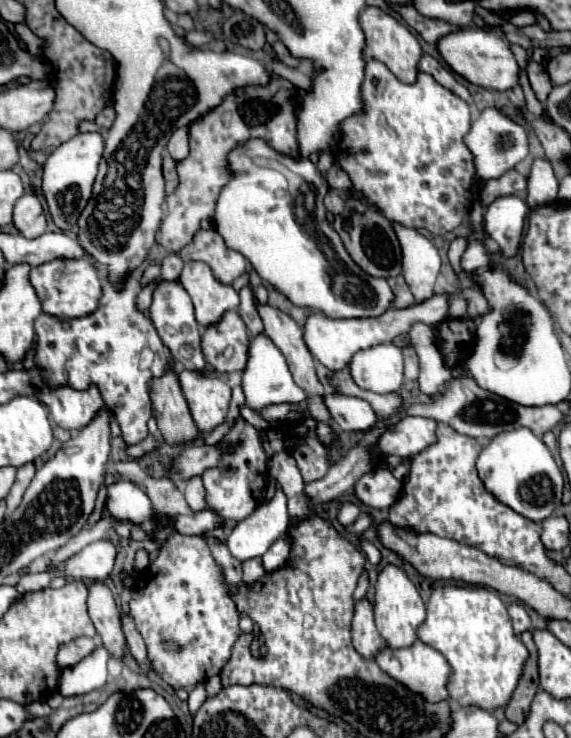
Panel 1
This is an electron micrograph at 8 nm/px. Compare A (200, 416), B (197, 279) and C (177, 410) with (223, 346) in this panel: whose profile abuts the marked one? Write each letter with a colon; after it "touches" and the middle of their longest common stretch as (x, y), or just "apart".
A: touches (213, 368)
B: touches (219, 319)
C: apart

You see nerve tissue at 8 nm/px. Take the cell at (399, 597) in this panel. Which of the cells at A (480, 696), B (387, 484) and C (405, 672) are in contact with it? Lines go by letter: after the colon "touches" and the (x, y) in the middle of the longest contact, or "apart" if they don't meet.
A: touches (424, 620)
B: apart
C: touches (401, 647)

